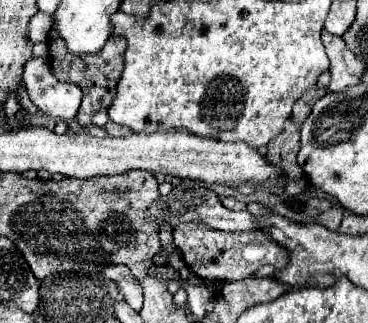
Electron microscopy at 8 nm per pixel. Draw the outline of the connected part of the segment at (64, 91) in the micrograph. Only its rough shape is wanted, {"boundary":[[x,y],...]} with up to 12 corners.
{"boundary":[[31,58],[23,84],[31,102],[59,120],[73,120],[81,88],[59,82],[47,60]]}

